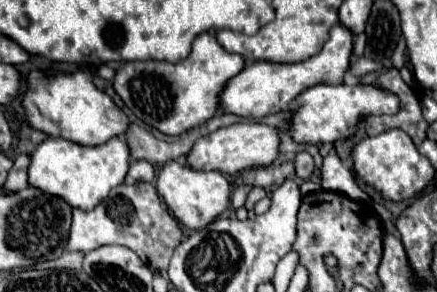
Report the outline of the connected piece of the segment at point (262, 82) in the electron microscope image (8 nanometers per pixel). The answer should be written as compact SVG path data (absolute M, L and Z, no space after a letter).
M335 24L331 28L329 40L323 44L321 52L295 64L275 64L275 62L251 62L247 64L231 82L227 82L221 98L221 108L227 114L239 114L239 116L253 116L261 118L267 114L275 114L281 110L287 110L291 102L307 88L315 86L315 82L331 82L331 84L343 84L343 76L349 70L351 54L353 54L353 38L355 34L347 30L341 24Z

